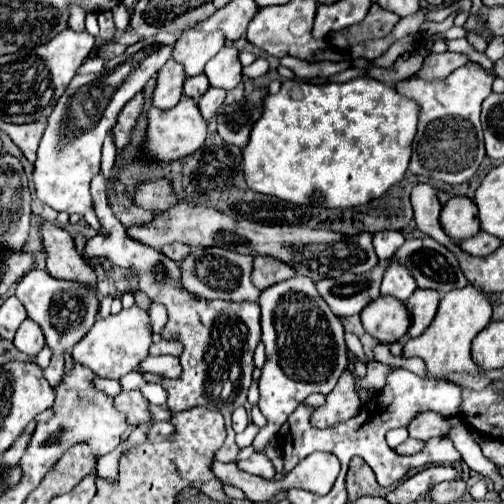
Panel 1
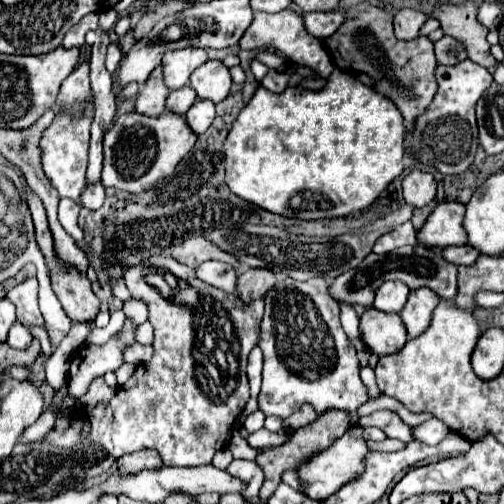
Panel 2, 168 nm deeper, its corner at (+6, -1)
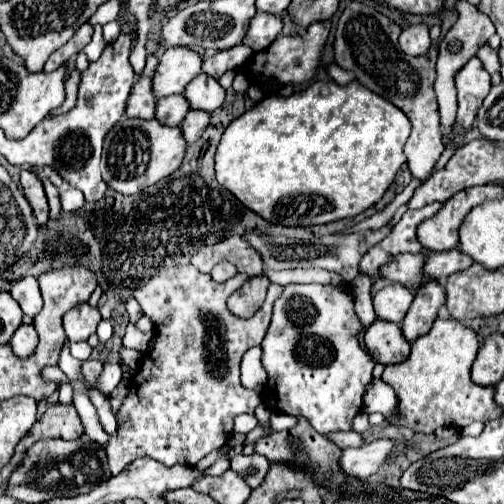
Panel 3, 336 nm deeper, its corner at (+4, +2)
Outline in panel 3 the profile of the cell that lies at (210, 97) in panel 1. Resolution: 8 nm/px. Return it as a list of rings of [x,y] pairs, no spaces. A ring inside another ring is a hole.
[[[190,110],[182,122],[182,136],[186,144],[194,144],[210,122],[210,114],[204,110]]]

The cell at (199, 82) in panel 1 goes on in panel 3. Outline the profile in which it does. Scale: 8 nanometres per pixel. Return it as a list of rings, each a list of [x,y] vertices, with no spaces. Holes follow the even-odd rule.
[[[182,94],[176,96],[168,96],[158,100],[156,104],[156,120],[160,120],[160,124],[168,124],[168,126],[180,126],[184,116],[188,114],[188,102]]]

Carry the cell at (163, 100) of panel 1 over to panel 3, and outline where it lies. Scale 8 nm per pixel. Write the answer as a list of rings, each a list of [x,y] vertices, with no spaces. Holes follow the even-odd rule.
[[[150,54],[146,58],[146,66],[140,72],[136,84],[132,86],[132,92],[126,100],[126,116],[128,118],[142,118],[142,120],[150,120],[154,118],[154,108],[156,108],[156,98],[152,94],[152,76],[156,70],[158,58],[154,54]]]

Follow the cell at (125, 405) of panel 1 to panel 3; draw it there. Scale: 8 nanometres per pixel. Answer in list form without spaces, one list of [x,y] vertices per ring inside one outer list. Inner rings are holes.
[[[86,434],[78,440],[42,440],[28,448],[24,464],[10,476],[8,496],[14,496],[20,502],[46,502],[56,496],[78,496],[86,494],[112,474],[106,464],[106,450],[92,442]]]

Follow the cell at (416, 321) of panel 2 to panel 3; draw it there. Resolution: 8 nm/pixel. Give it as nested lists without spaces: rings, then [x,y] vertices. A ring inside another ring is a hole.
[[[436,282],[424,284],[416,292],[408,314],[402,320],[404,338],[414,342],[416,338],[428,334],[436,316],[438,316],[440,306],[444,306],[444,302],[446,302],[446,294],[444,294],[444,288],[440,284],[436,284]]]

